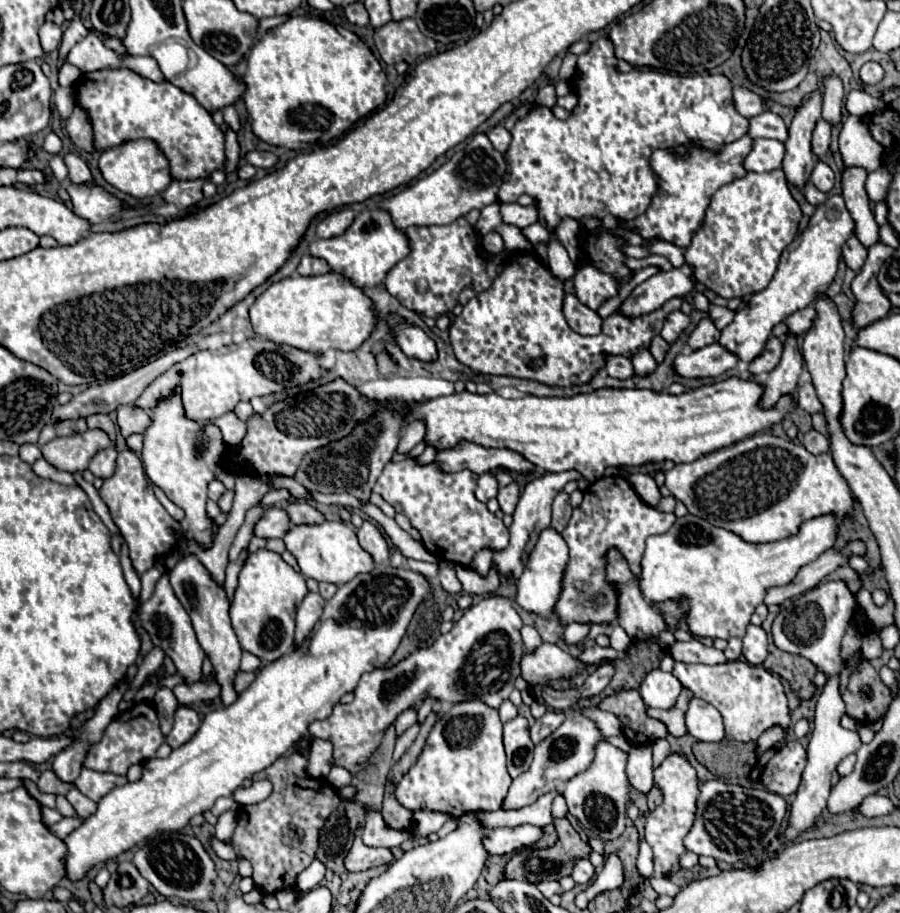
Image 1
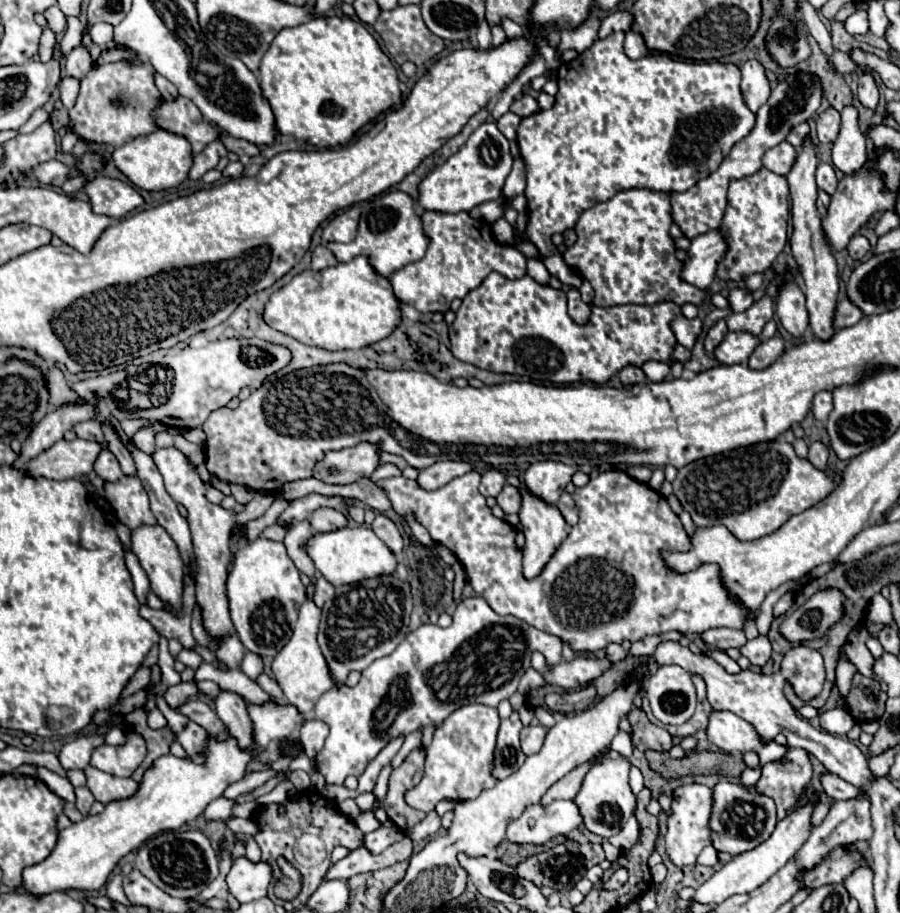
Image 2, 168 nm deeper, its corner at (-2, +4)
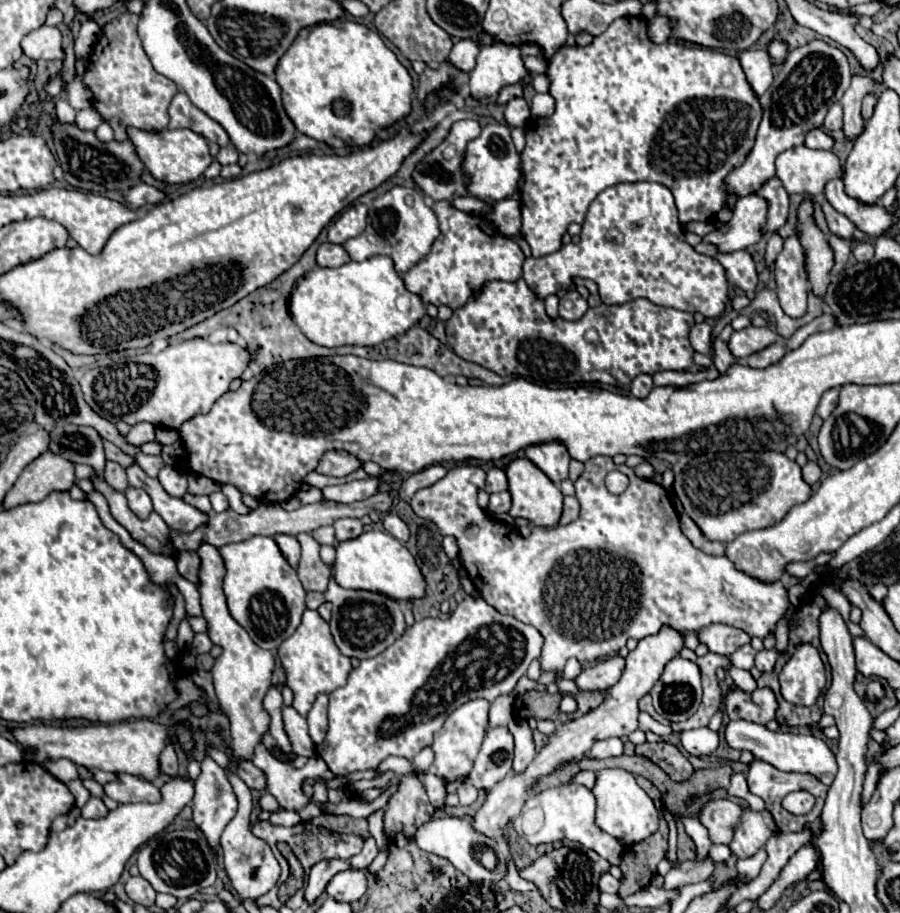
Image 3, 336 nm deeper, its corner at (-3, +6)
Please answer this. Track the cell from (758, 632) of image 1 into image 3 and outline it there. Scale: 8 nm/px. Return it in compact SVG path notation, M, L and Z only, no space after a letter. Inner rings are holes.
M762 650L756 654L756 668L760 672L772 672L776 666L776 658L778 658L776 650Z

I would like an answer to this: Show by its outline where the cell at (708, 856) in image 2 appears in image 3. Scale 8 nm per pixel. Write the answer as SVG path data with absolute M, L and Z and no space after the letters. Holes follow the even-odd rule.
M714 844L710 848L710 856L712 856L714 862L724 862L724 860L728 860L732 856L732 850L726 844Z

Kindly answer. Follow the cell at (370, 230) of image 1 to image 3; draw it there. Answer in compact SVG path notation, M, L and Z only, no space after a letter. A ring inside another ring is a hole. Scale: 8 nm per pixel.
M394 186L382 196L374 198L368 214L368 226L364 234L350 238L344 248L352 260L366 260L370 256L390 256L394 260L396 272L408 272L416 262L420 262L432 248L434 240L440 236L438 218L430 206L426 206L424 196L416 188Z

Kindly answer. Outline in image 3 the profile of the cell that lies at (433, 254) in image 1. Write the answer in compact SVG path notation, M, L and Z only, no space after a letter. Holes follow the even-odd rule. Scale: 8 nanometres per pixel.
M436 202L432 208L440 222L440 236L432 244L430 254L402 276L406 288L418 294L424 304L444 304L458 310L464 306L464 302L468 302L474 288L482 286L484 282L516 282L522 278L522 264L526 256L512 238L496 232L480 216L470 216L452 208L450 202Z

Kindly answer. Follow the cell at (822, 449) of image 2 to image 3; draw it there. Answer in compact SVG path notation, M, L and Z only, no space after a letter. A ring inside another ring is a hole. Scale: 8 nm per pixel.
M808 462L804 468L802 468L802 476L804 476L804 482L810 484L810 486L816 486L818 480L820 480L820 466L816 462Z

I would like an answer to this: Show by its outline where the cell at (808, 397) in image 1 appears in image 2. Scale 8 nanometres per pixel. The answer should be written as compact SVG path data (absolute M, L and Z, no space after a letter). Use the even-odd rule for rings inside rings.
M819 392L819 394L815 394L811 412L813 412L813 416L815 416L817 420L825 422L825 420L827 420L827 416L829 416L829 412L831 412L831 408L833 408L831 392Z

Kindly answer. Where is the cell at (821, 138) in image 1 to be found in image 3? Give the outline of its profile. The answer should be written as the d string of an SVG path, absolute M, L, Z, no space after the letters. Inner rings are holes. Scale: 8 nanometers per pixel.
M838 102L830 108L830 112L828 112L826 120L824 120L824 128L826 128L828 132L842 128L842 106L840 106Z

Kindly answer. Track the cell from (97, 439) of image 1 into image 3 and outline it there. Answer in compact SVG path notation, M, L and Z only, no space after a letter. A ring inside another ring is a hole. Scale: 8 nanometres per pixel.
M44 452L40 458L32 460L18 476L16 484L2 502L2 510L10 510L28 502L40 502L50 492L70 490L72 484L74 464L52 452Z

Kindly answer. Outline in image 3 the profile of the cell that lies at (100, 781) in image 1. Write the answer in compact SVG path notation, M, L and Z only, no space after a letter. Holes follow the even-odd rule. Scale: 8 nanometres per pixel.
M118 774L116 782L104 784L104 792L118 804L160 802L160 788L148 780L132 776L132 774Z

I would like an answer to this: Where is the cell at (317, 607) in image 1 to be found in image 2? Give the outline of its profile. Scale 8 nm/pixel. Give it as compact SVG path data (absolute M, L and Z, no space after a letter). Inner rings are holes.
M311 582L305 592L307 592L307 598L299 608L299 618L297 618L297 626L293 630L293 636L273 660L273 674L275 674L277 682L279 682L285 698L293 706L297 706L303 714L309 714L313 710L317 698L333 686L333 680L331 680L331 674L329 674L327 664L325 664L325 658L323 658L323 654L319 650L319 644L317 644L317 628L319 628L321 608L313 602L315 584Z

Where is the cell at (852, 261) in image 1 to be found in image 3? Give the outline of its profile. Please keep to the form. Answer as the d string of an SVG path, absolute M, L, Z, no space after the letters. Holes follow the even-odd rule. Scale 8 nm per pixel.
M860 242L860 244L854 246L852 254L858 262L870 262L872 256L874 256L874 246L870 242Z

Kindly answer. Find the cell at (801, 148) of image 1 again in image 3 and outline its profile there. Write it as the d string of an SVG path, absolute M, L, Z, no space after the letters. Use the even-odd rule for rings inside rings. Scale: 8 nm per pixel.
M810 202L800 204L798 232L800 232L802 246L806 250L806 270L808 270L808 278L812 284L812 292L824 296L824 292L830 284L828 274L834 264L834 254L832 254L832 248L828 246L824 234L820 232L820 228L814 222Z

